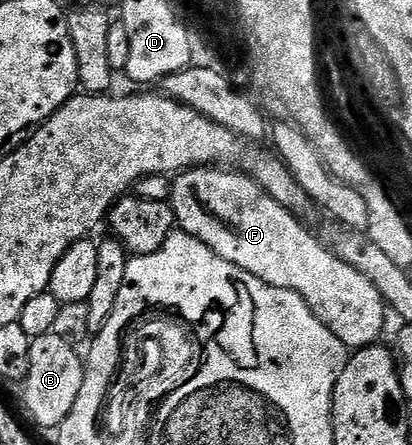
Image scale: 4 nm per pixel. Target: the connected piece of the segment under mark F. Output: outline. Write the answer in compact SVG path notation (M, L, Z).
M197 166L181 171L170 184L170 212L180 223L177 224L179 231L198 238L207 248L214 250L214 254L226 258L226 262L254 274L254 278L262 278L262 282L297 292L310 306L314 318L318 318L318 322L329 328L345 346L363 346L379 337L376 335L384 328L386 305L376 287L358 274L354 266L342 262L324 247L317 237L315 240L296 221L299 219L274 202L274 198L260 189L251 176L228 166Z

